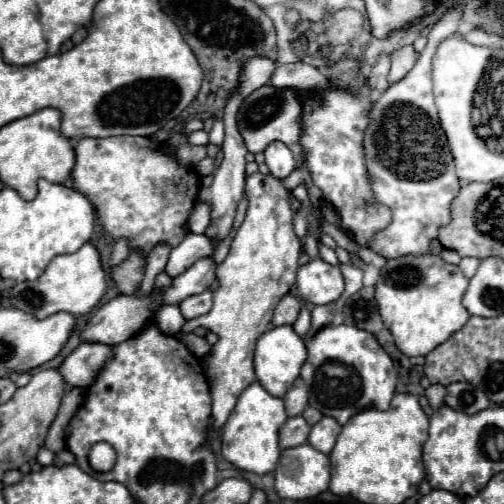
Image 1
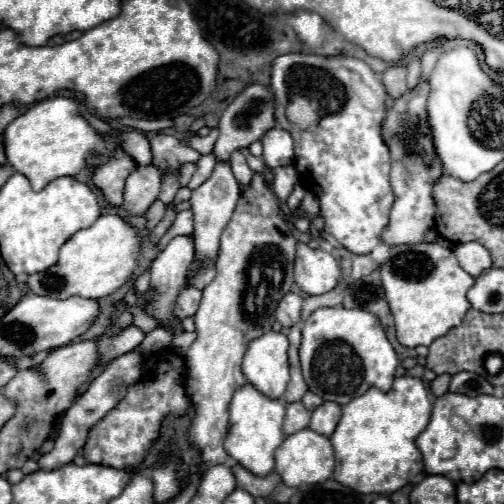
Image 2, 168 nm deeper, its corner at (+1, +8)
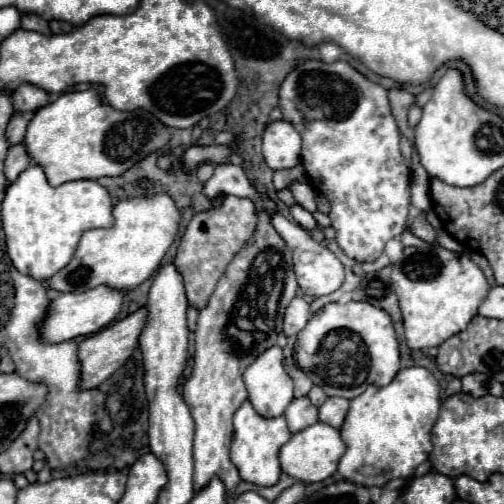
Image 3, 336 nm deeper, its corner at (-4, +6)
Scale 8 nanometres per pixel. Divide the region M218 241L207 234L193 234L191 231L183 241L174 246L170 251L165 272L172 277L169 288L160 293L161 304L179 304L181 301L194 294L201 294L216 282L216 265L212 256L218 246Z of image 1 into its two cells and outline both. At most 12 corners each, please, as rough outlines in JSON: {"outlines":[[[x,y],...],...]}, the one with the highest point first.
{"outlines":[[[191,231],[170,251],[165,272],[175,278],[212,258],[218,241]],[[213,258],[172,278],[161,304],[179,304],[216,282]]]}

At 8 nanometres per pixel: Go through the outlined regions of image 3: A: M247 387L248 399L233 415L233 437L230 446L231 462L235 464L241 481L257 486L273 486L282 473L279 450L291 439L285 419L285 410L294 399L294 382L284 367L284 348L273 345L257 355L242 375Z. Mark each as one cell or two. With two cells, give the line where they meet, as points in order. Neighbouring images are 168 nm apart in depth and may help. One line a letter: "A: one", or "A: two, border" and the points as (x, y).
A: two, border (248, 399), (252, 406), (261, 414), (266, 416), (283, 415)

